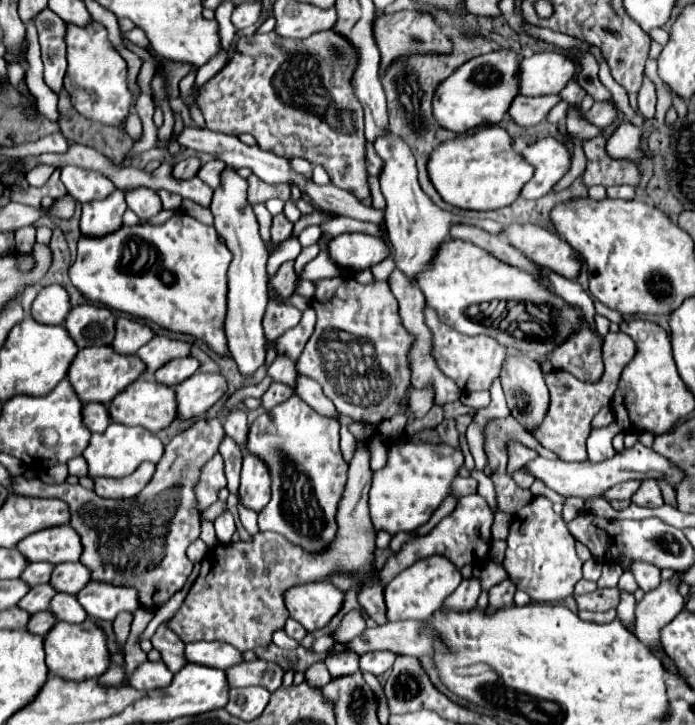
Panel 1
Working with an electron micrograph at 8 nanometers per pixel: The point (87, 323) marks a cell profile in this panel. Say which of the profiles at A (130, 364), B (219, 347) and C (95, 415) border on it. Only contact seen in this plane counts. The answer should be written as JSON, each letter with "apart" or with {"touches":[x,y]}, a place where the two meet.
{"A":{"touches":[95,345]},"B":{"touches":[105,306]},"C":"apart"}

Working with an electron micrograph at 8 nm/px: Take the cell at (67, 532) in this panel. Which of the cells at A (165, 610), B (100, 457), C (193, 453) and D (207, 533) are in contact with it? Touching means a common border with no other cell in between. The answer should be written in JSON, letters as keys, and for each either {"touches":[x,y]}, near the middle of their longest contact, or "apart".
{"A":"apart","B":"apart","C":{"touches":[80,538]},"D":"apart"}

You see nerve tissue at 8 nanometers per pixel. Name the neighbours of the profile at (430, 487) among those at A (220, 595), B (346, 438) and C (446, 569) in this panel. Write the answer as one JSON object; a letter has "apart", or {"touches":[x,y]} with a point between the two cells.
{"A":{"touches":[367,504]},"B":"apart","C":"apart"}

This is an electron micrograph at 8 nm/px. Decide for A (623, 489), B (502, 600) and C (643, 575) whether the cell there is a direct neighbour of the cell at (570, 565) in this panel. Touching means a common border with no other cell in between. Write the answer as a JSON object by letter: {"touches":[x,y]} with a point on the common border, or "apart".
{"A":"apart","B":{"touches":[513,582]},"C":"apart"}

